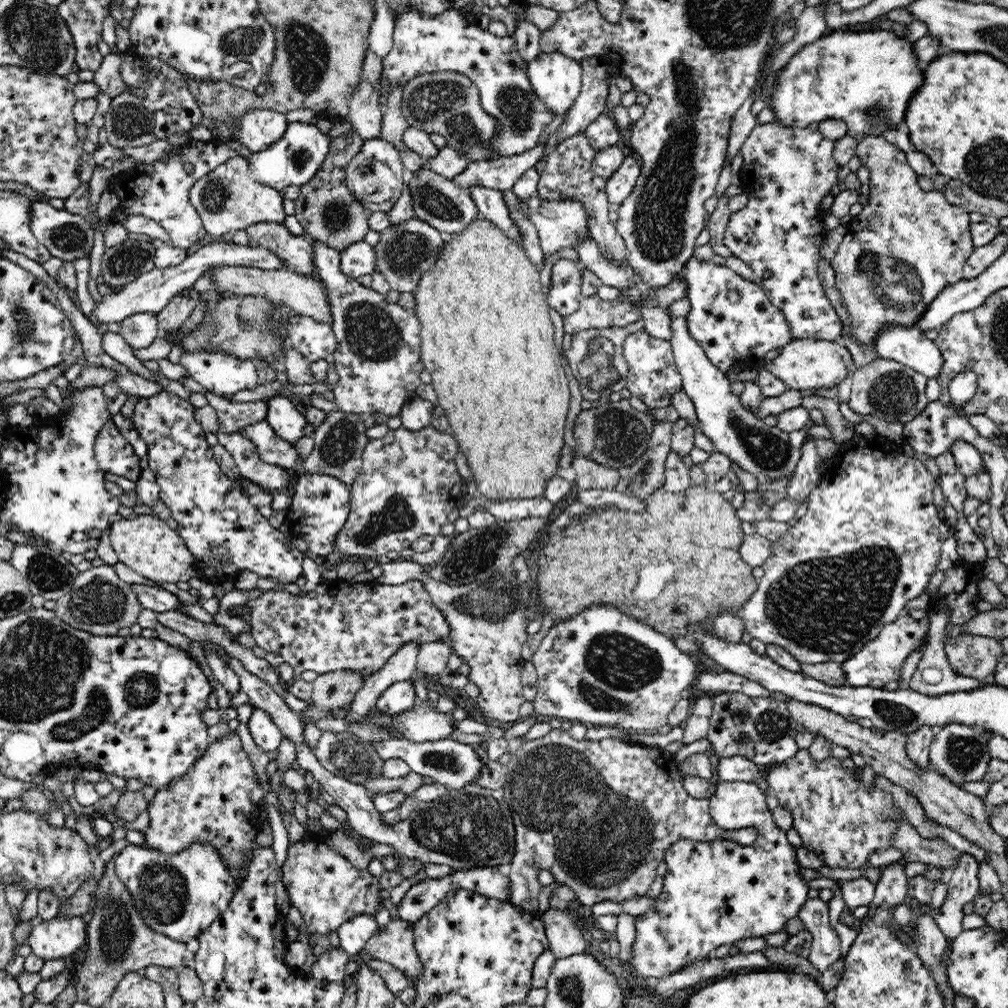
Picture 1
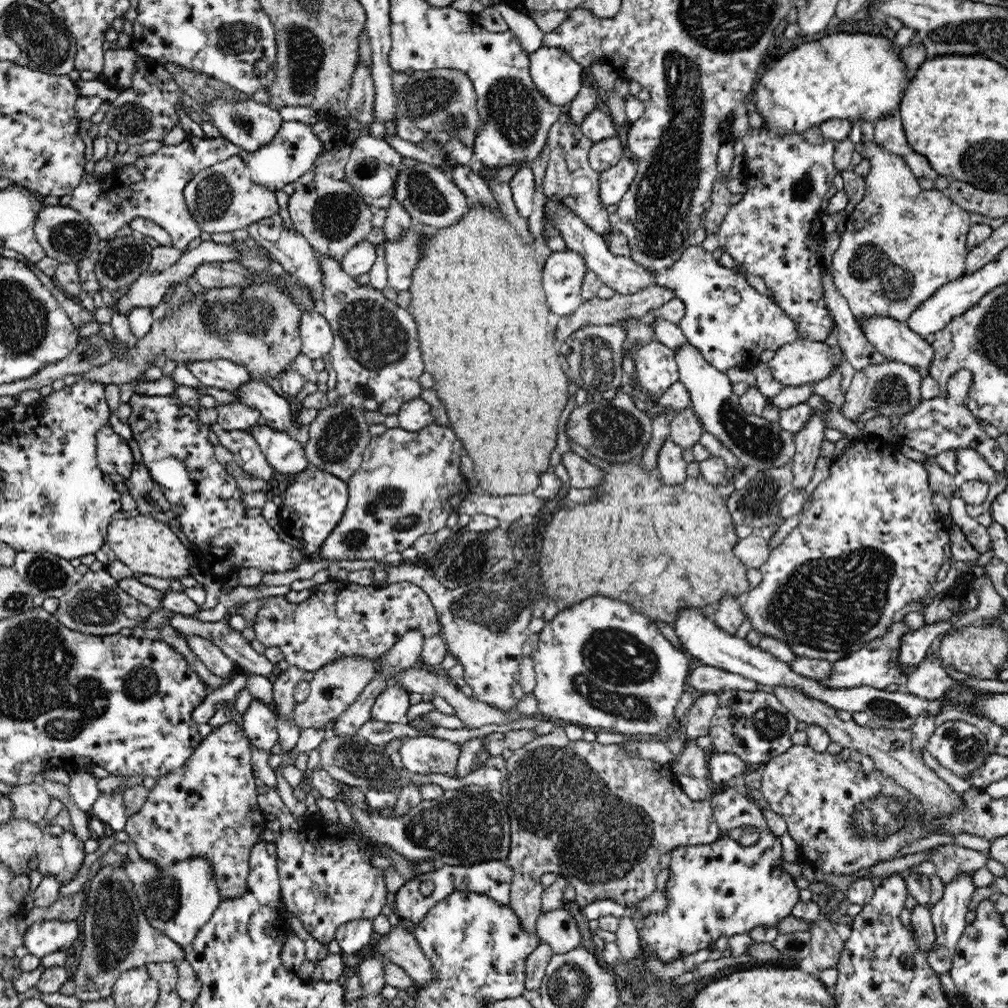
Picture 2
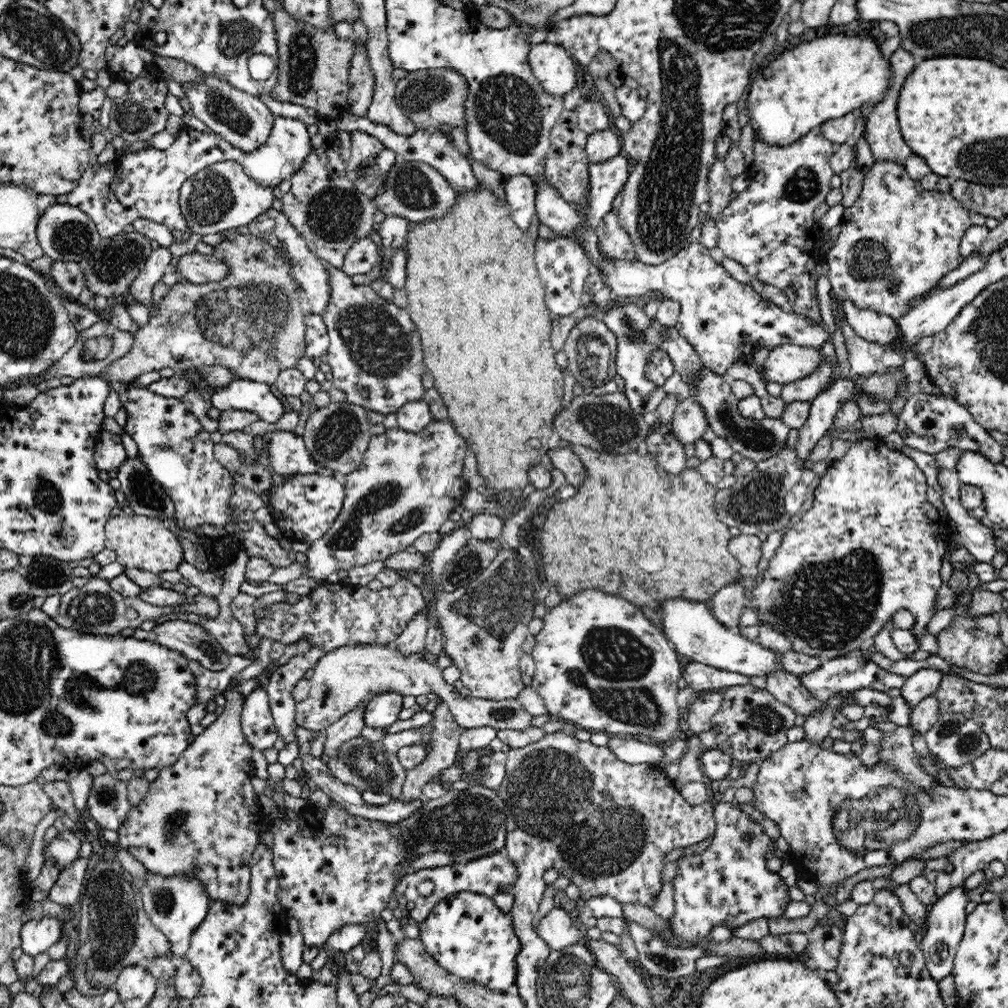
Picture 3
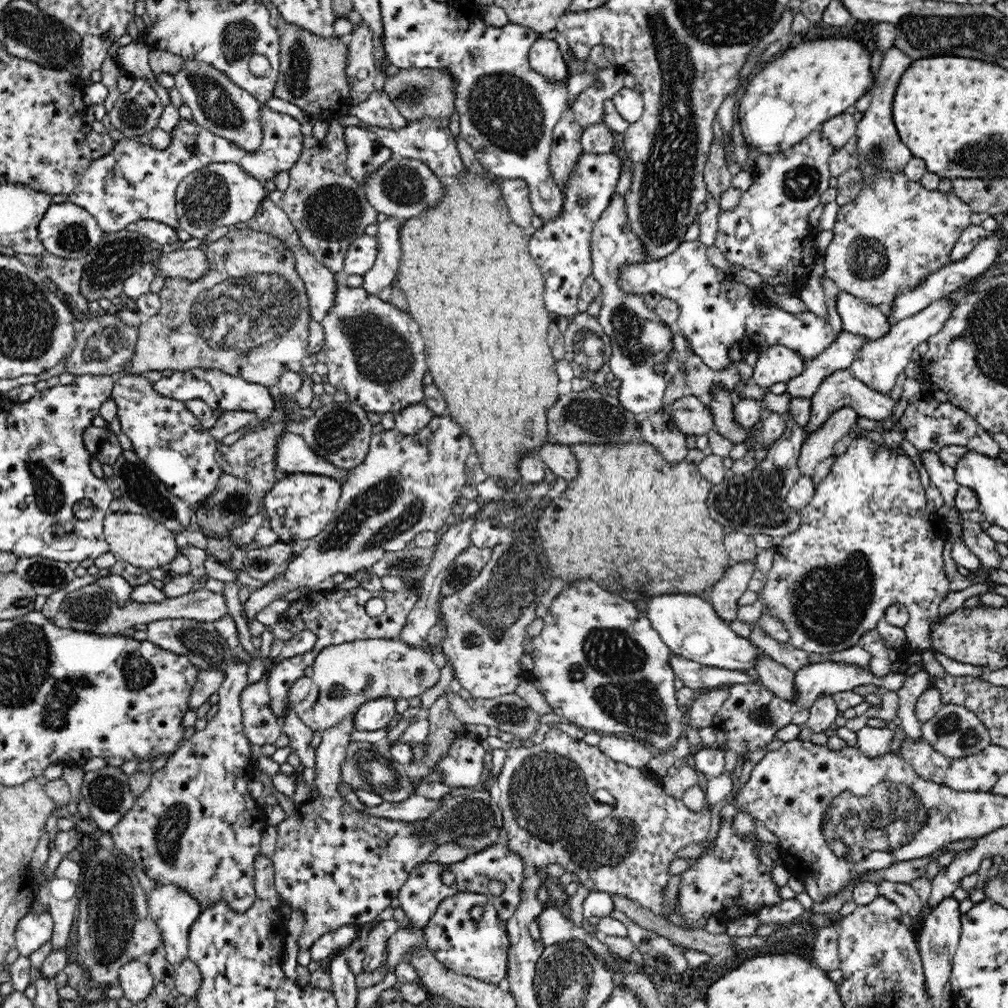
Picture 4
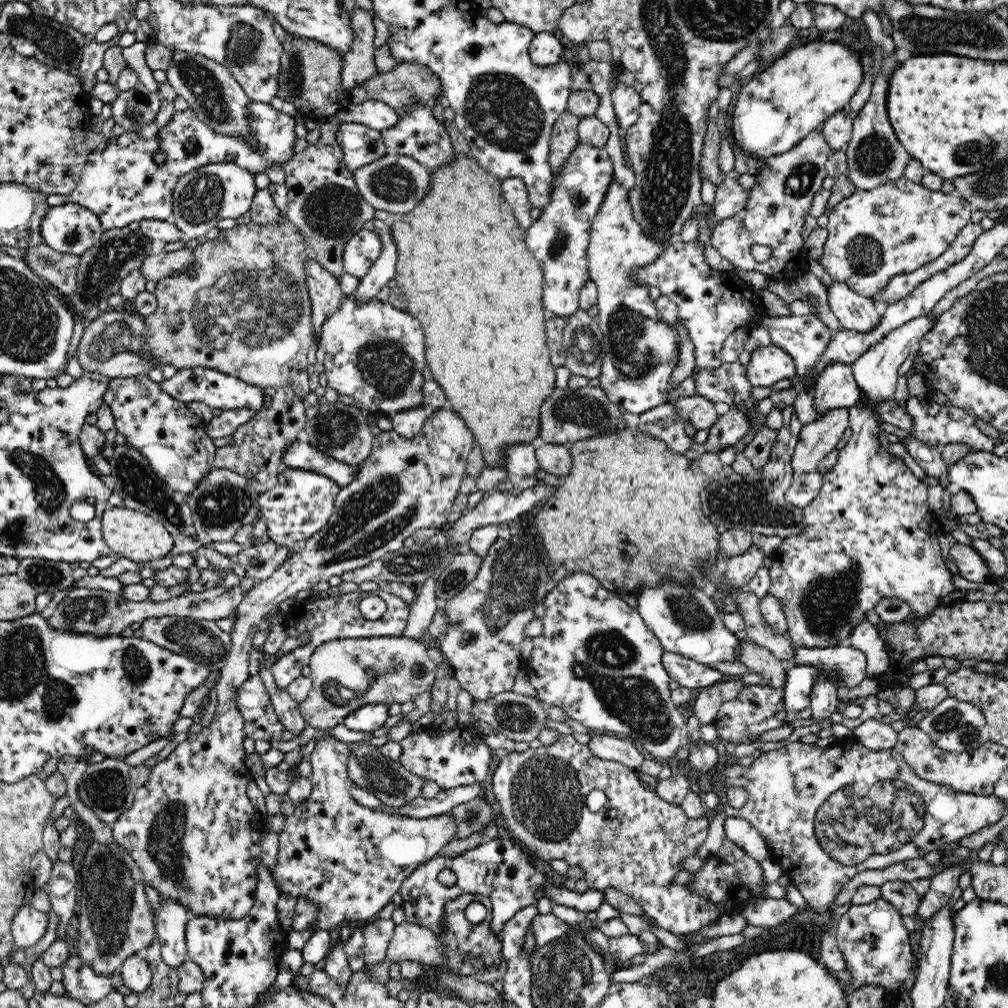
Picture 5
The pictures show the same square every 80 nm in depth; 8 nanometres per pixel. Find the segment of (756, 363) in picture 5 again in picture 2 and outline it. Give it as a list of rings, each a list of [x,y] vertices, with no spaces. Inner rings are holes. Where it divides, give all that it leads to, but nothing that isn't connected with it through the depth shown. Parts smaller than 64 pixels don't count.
[[[809,339],[796,340],[791,344],[782,346],[775,352],[773,358],[767,362],[772,376],[782,383],[783,386],[797,387],[800,385],[818,382],[832,372],[834,366],[839,367],[842,358],[842,350],[840,347],[828,347],[825,342],[815,342]]]

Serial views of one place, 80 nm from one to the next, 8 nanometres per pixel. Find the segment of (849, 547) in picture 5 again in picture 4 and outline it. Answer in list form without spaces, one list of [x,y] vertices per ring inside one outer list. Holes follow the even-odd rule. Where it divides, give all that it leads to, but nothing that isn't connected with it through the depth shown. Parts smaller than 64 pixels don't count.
[[[946,294],[944,298],[932,302],[930,306],[922,308],[914,316],[902,318],[900,322],[896,322],[894,326],[890,327],[888,334],[885,334],[884,338],[869,341],[865,346],[862,346],[858,354],[854,356],[854,362],[849,366],[852,374],[868,388],[889,395],[892,388],[896,386],[898,374],[908,366],[913,349],[922,342],[927,341],[930,338],[929,336],[936,334],[950,316],[955,304],[950,305],[948,297],[949,295]],[[864,434],[856,435],[853,438],[847,451],[842,455],[836,456],[829,474],[816,485],[812,500],[799,511],[800,526],[798,526],[798,530],[795,530],[792,534],[788,534],[786,537],[780,538],[778,543],[776,543],[776,553],[774,554],[772,569],[768,574],[768,582],[766,582],[764,589],[758,593],[758,596],[764,598],[764,602],[766,603],[764,608],[768,608],[770,614],[778,618],[786,626],[786,629],[788,629],[789,643],[792,646],[805,650],[808,653],[818,652],[818,654],[824,655],[849,649],[851,646],[859,644],[859,638],[866,631],[878,628],[878,622],[885,616],[885,611],[888,607],[894,604],[903,604],[910,613],[910,621],[904,628],[910,648],[921,652],[930,650],[950,676],[978,677],[987,670],[983,666],[974,666],[948,658],[945,654],[935,650],[931,644],[932,624],[938,618],[939,607],[944,601],[944,597],[951,591],[949,588],[950,580],[946,577],[942,556],[944,549],[943,541],[949,537],[949,534],[944,523],[936,523],[939,520],[939,516],[935,515],[936,509],[930,508],[928,504],[927,492],[920,481],[918,469],[914,467],[912,459],[907,454],[899,454],[894,449],[889,450],[888,447],[879,448],[871,439],[866,438]]]

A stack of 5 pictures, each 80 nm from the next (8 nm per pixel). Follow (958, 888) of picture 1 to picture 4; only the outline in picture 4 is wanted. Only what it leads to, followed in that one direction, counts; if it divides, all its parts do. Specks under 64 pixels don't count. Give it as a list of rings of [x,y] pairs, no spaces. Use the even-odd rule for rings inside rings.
[[[954,897],[942,899],[930,913],[926,916],[921,931],[918,932],[918,948],[923,962],[926,992],[934,1003],[939,1004],[946,988],[951,970],[953,958],[960,940],[961,933],[961,914],[958,903]]]

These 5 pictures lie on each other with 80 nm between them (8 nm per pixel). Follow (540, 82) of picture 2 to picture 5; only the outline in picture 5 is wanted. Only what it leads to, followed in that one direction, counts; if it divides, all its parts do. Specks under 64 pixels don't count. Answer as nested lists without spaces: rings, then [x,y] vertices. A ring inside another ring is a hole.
[[[539,32],[535,33],[529,44],[531,62],[537,66],[554,66],[554,63],[562,61],[565,41],[558,33]]]

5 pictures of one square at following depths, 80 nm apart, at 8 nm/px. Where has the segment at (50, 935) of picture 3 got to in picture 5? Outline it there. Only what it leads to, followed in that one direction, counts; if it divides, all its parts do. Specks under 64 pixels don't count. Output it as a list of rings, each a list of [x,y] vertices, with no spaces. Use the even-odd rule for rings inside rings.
[[[30,902],[21,906],[14,915],[11,933],[14,937],[13,950],[25,950],[42,938],[48,926],[48,913],[42,912]]]

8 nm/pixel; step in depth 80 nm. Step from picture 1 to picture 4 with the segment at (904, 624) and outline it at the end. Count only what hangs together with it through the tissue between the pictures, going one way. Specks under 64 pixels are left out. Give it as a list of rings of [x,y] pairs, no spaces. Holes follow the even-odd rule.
[[[825,661],[822,663],[810,663],[809,665],[802,666],[794,673],[794,687],[796,687],[796,696],[793,698],[793,708],[795,710],[804,710],[810,708],[812,703],[818,697],[826,696],[826,694],[834,695],[839,692],[852,691],[854,688],[863,685],[876,685],[880,687],[882,692],[898,691],[905,682],[905,675],[891,674],[885,678],[878,678],[872,675],[869,666],[854,666],[853,664],[842,664],[841,662]]]

